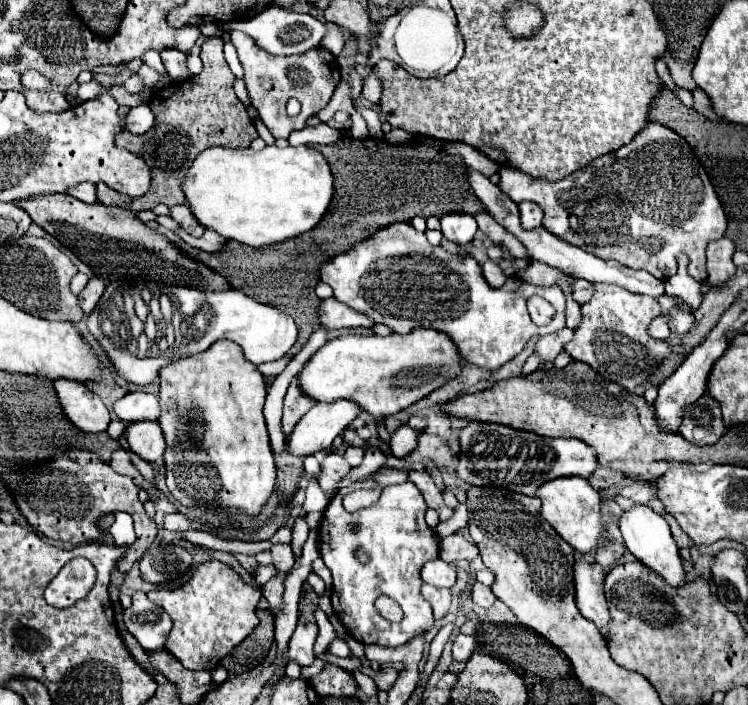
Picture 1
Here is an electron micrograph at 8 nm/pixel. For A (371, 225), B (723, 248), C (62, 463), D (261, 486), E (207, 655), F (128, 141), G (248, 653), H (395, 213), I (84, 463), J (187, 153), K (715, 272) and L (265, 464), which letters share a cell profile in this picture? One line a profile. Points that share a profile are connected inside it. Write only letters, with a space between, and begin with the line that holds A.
A H
B K
C I
D L
E
F J
G

